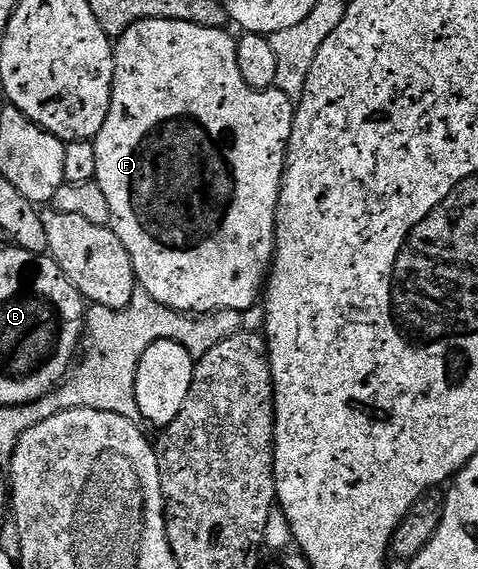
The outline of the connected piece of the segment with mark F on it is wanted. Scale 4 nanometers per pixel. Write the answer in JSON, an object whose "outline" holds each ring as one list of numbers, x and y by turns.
{"outline":[[145,19,129,27,123,35,117,36,114,49,114,88,110,94,108,117,104,121,98,136,92,140,96,149,96,181,100,185,100,189,104,189,104,198,108,201,108,209,112,209,110,226,113,227,116,237,120,237,120,241,124,241,124,249,128,249,128,257,132,257,137,286,145,294,152,296,156,301,160,301,160,305,168,305,168,309,185,311,188,315,207,315,210,311,219,311,220,309,232,309,233,311,246,313,249,312,249,307,257,299,259,302,274,261,274,222,276,221,276,209,278,208,278,198,282,188,282,174,286,171,286,152,290,150,290,138,292,137,292,125,294,124,294,112,296,110,295,100,289,99,283,91,277,89,257,91,252,89,252,85,248,85,248,81,244,81,244,77,240,77,240,61,236,61,238,39,235,36,230,36,228,32,229,30,220,27,205,27,188,21]]}

